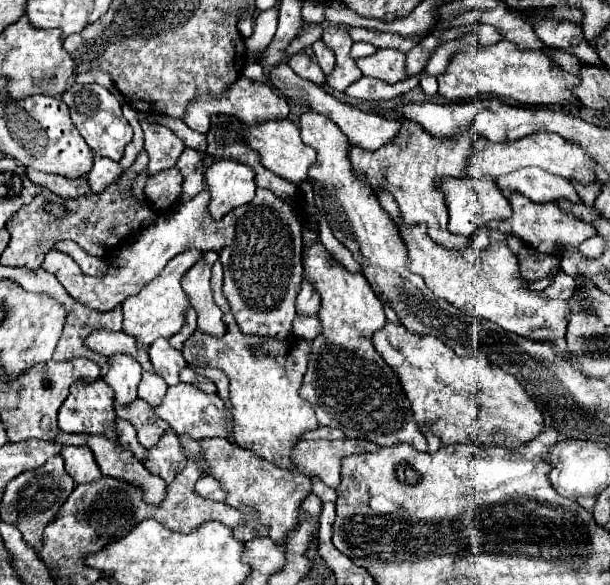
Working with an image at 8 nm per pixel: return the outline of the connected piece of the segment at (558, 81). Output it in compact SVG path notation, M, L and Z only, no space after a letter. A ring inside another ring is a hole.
M477 31L465 33L465 45L457 51L445 73L437 77L439 81L439 95L447 99L469 99L477 93L493 93L493 95L507 95L519 103L527 104L535 109L561 109L560 101L574 99L569 90L579 83L577 77L561 71L557 63L553 63L547 55L535 51L521 51L511 41L499 41L495 45L481 45L477 39ZM565 87L564 89L560 89ZM554 95L559 97L559 104L554 100ZM559 95L559 96L558 96Z

